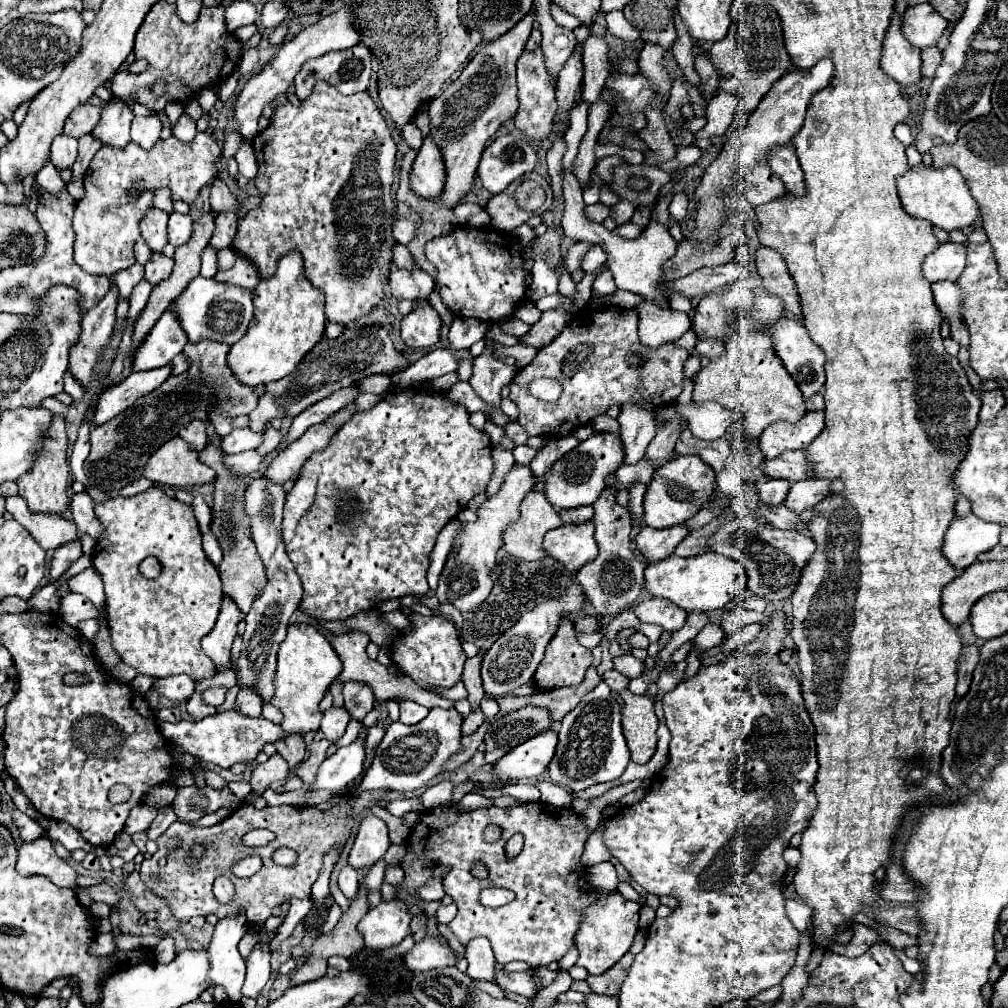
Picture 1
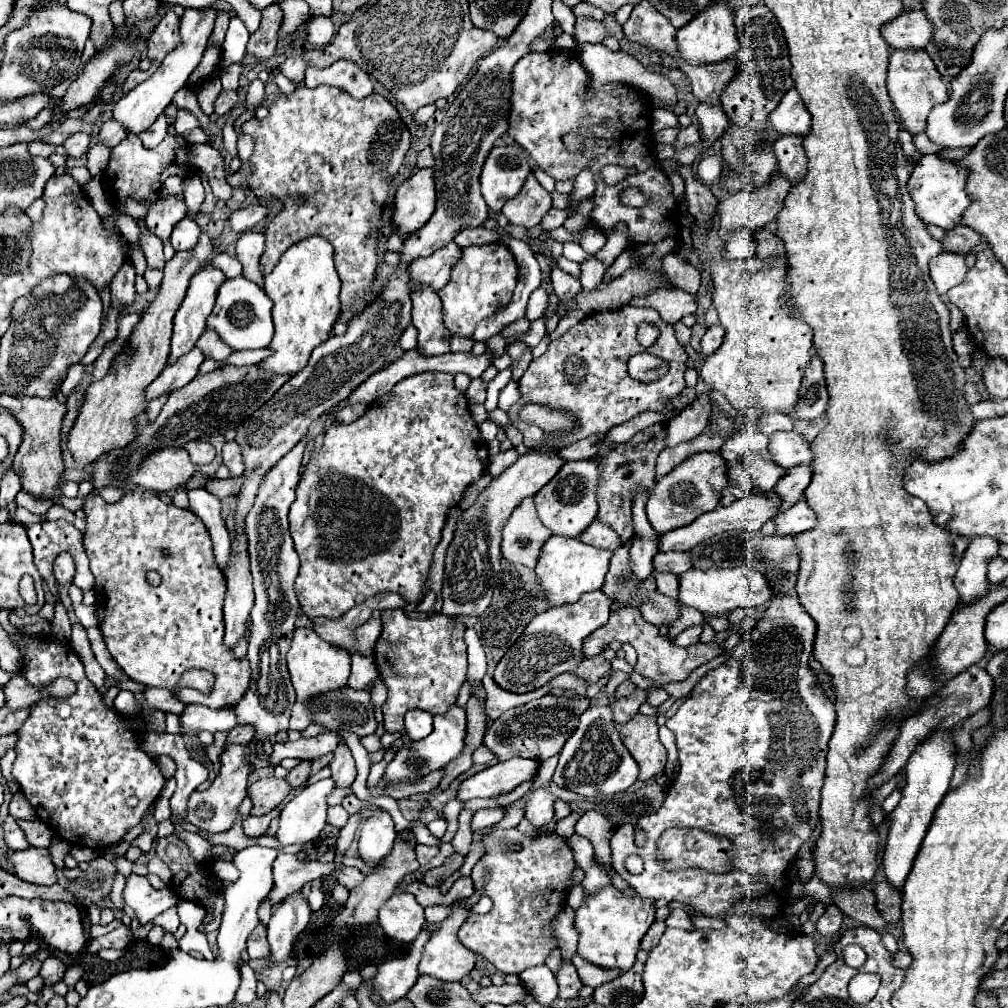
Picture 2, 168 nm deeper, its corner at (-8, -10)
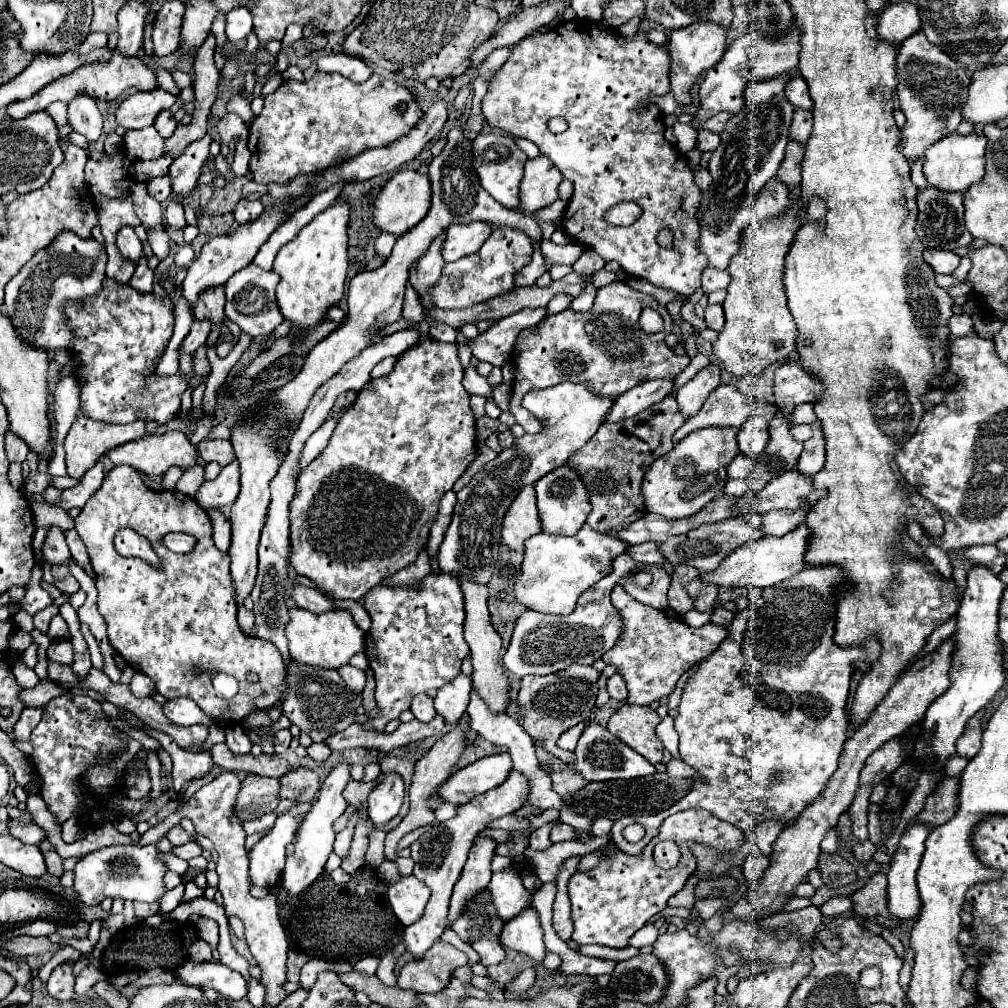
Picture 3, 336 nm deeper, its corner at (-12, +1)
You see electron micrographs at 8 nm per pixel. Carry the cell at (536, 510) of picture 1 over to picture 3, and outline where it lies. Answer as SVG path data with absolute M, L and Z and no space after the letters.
M524 486L504 516L502 540L508 548L522 552L524 540L538 532L542 532L542 526L536 508L536 492L534 486Z

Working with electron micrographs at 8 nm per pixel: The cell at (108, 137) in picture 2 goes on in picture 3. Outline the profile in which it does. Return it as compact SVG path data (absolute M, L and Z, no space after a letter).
M156 88L152 92L136 92L128 96L116 110L116 120L120 126L128 128L144 128L154 124L156 114L160 110L168 110L176 104L178 96Z

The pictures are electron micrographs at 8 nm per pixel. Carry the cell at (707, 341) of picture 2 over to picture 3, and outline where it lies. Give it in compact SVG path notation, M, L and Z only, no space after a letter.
M708 304L706 306L706 314L704 314L704 322L708 324L708 328L720 332L724 326L724 312L720 304Z

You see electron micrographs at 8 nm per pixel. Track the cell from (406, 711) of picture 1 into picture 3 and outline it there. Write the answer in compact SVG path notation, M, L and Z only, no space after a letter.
M418 694L418 696L412 700L412 712L414 712L414 716L416 716L420 722L430 722L430 720L436 716L432 698L428 698L426 694Z

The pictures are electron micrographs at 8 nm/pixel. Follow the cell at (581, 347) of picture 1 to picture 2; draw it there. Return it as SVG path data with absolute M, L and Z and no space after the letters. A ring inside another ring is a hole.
M624 305L614 311L590 313L578 325L574 325L568 333L564 333L560 339L552 341L548 345L548 351L542 357L532 359L526 373L518 381L518 389L522 393L522 397L516 405L512 405L512 409L508 411L508 417L510 417L512 425L524 435L526 447L556 445L558 449L562 449L564 445L576 443L590 435L606 433L612 427L622 425L634 417L638 417L644 411L662 411L670 399L678 397L686 389L686 383L684 383L686 361L688 361L688 353L678 343L674 327L664 323L654 309ZM640 323L652 323L654 327L658 327L660 335L654 345L642 347L638 343L636 335L638 335ZM644 351L668 361L668 365L670 365L668 373L654 383L634 381L634 379L630 379L630 375L626 371L628 359L632 355L644 353ZM526 403L548 405L552 409L572 413L576 417L578 425L566 433L546 435L540 427L520 419L520 409Z

